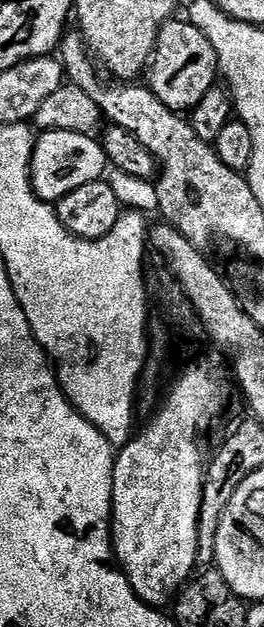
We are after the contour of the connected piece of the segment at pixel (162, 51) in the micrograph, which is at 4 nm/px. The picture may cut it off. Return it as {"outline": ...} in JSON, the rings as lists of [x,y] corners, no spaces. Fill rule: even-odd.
{"outline":[[[173,18],[164,23],[158,34],[156,48],[152,51],[152,59],[146,69],[146,84],[165,106],[173,112],[184,114],[196,108],[211,88],[217,87],[219,70],[218,54],[214,46],[210,46],[210,38],[206,38],[206,34],[202,34],[198,26],[188,23],[187,19]]]}

